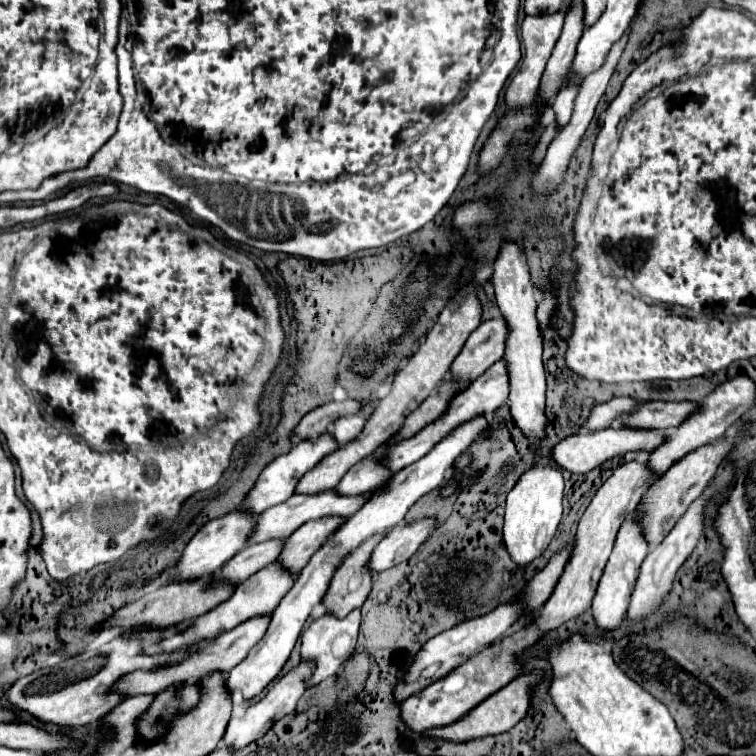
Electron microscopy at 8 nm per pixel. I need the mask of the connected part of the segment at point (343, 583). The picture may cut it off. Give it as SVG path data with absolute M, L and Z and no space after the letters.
M375 534L371 536L371 540L365 540L365 544L357 548L351 556L347 556L347 560L335 572L331 586L323 598L325 608L329 612L335 612L335 616L343 618L351 610L361 608L361 604L367 600L377 576L371 570L369 560L379 540L383 540L383 534Z

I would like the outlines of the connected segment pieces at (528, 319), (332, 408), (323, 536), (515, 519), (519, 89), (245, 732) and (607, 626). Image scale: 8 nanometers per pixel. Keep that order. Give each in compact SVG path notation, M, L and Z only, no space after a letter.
M507 242L495 264L493 264L493 286L495 286L495 298L497 306L501 310L501 316L507 324L507 338L505 338L505 354L503 362L507 366L509 374L509 408L515 424L523 430L523 434L531 440L531 444L539 444L545 436L545 370L541 362L541 348L543 348L543 336L539 322L535 318L535 286L529 276L529 266L521 258L519 246L515 242Z
M345 400L345 402L331 402L325 406L315 408L313 412L309 412L299 426L295 428L295 440L305 440L305 438L315 438L323 432L329 430L329 426L347 414L357 414L361 410L361 404L357 400Z
M327 516L323 520L311 520L303 524L285 540L279 562L283 562L283 566L297 576L297 572L309 562L317 548L321 548L323 542L327 542L343 524L345 518L339 516Z
M535 462L515 484L515 488L507 494L507 508L505 508L505 526L503 526L503 542L511 556L511 560L525 568L535 558L539 558L545 548L549 546L563 514L563 476L561 470L545 464Z
M553 12L553 14L539 14L539 16L525 16L523 24L521 24L521 38L525 44L525 54L523 54L523 64L517 68L517 72L513 74L513 80L507 88L505 100L507 100L507 108L521 108L525 104L529 104L535 96L535 92L539 90L541 84L541 76L545 72L545 64L551 58L551 52L561 36L561 28L563 28L563 20L565 20L565 12Z
M301 660L291 672L287 672L285 676L281 676L281 680L277 680L277 682L267 690L267 694L265 694L259 702L251 704L251 706L247 708L247 712L245 712L243 718L233 718L233 720L229 722L229 726L227 726L225 736L223 736L221 742L227 744L227 746L235 746L237 750L241 750L241 748L245 748L249 742L257 740L263 732L267 732L267 730L273 726L275 720L279 720L279 718L291 714L291 712L295 710L299 698L303 696L303 692L305 692L305 688L307 688L307 678L311 678L311 672L313 672L313 670L315 670L315 664L313 664L311 660Z
M637 512L629 514L627 516L627 522L623 522L619 534L617 534L617 540L615 540L615 548L611 552L611 558L603 570L603 576L599 580L599 586L597 586L597 592L595 592L595 598L593 598L593 604L591 604L591 612L593 612L593 618L595 618L595 624L601 632L607 632L607 630L617 630L627 614L627 606L629 606L629 598L633 594L633 588L635 588L635 580L637 580L637 574L639 574L639 566L643 562L643 558L647 556L649 548L647 548L647 542L643 540L641 536L641 528L637 524Z

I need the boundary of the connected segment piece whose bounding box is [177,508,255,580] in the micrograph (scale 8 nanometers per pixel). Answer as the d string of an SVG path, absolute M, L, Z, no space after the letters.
M237 508L221 518L215 518L211 522L207 522L187 544L177 568L179 568L179 578L201 578L201 576L209 576L217 570L221 570L225 566L225 562L229 562L241 548L245 548L249 544L251 532L255 530L255 516L243 508Z

